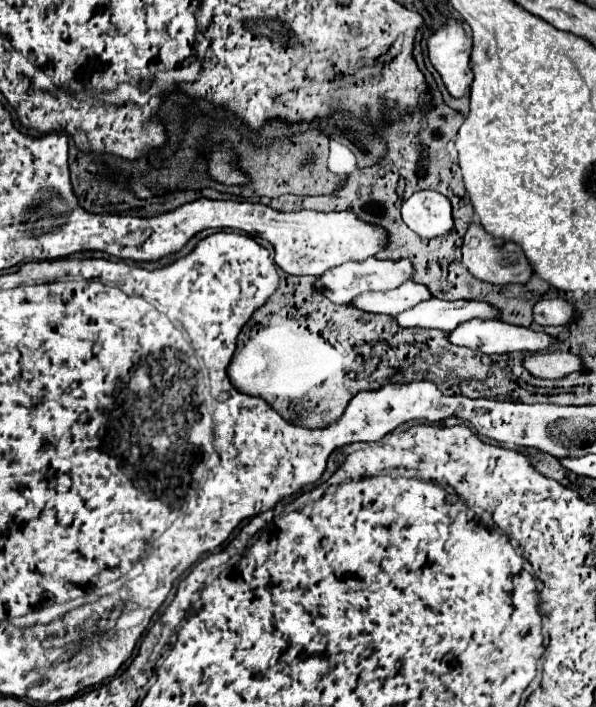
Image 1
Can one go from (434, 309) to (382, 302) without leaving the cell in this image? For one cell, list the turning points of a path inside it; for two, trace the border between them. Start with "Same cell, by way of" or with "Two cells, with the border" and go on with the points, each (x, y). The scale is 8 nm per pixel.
Two cells, with the border (396, 319), (402, 313), (414, 309), (416, 305), (435, 298)

